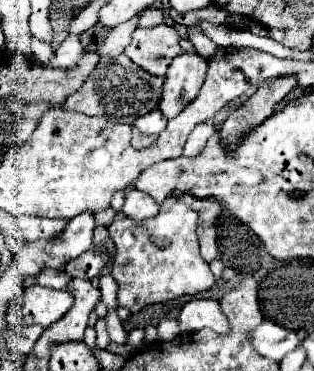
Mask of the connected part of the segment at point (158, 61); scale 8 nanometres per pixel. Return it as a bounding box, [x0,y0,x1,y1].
[125,24,183,76]

